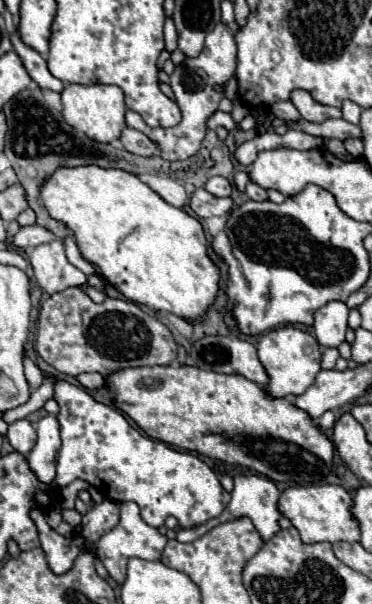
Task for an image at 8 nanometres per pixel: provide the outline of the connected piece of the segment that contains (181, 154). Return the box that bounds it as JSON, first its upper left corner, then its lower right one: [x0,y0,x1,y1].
[126,23,236,161]

